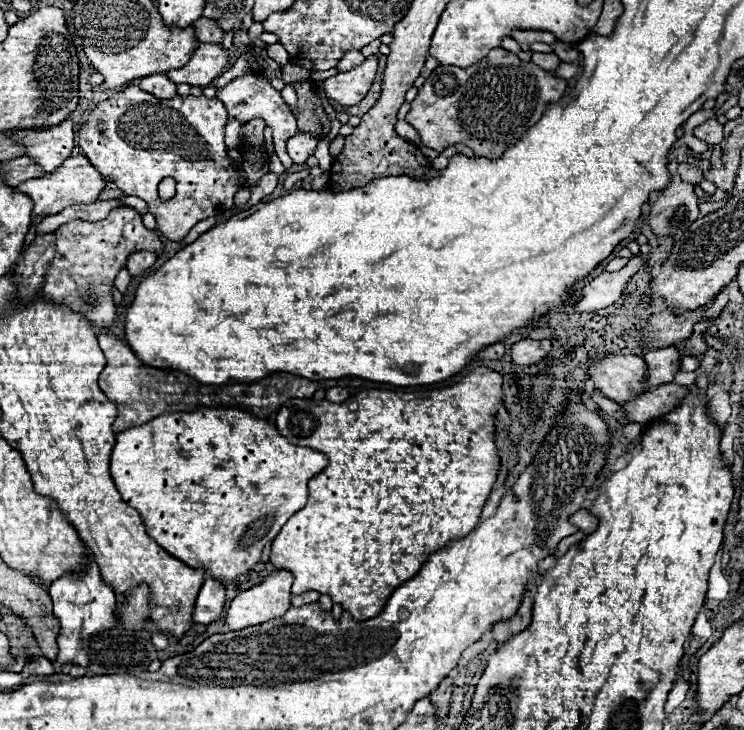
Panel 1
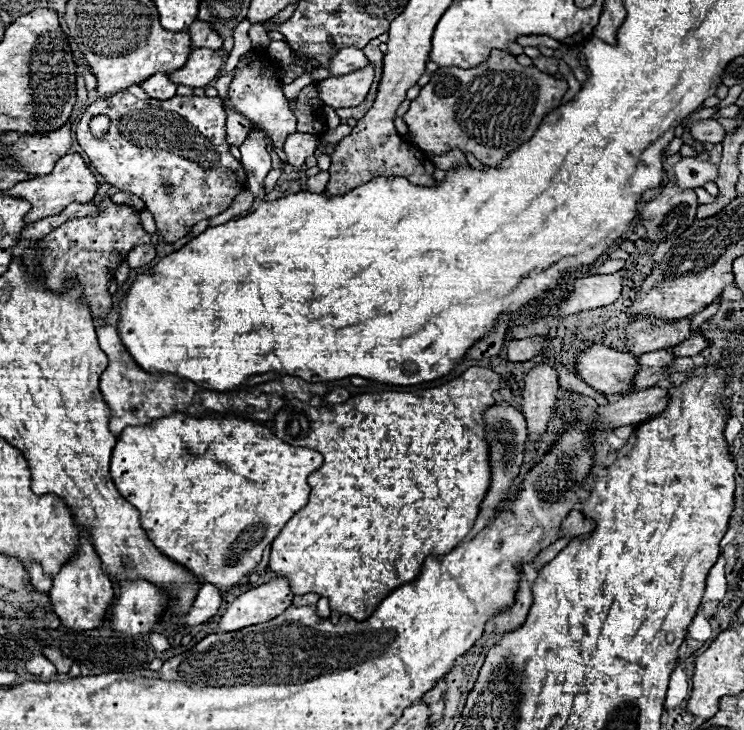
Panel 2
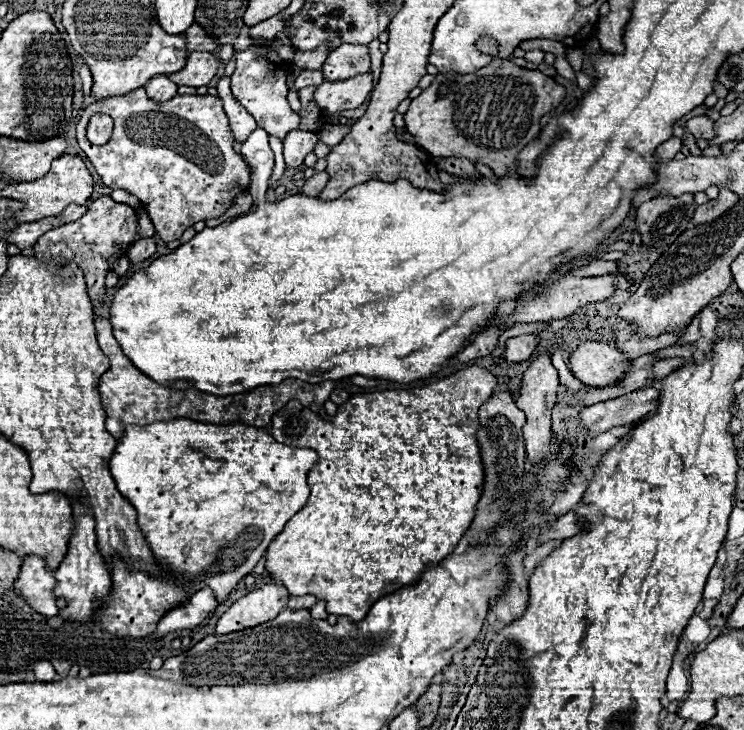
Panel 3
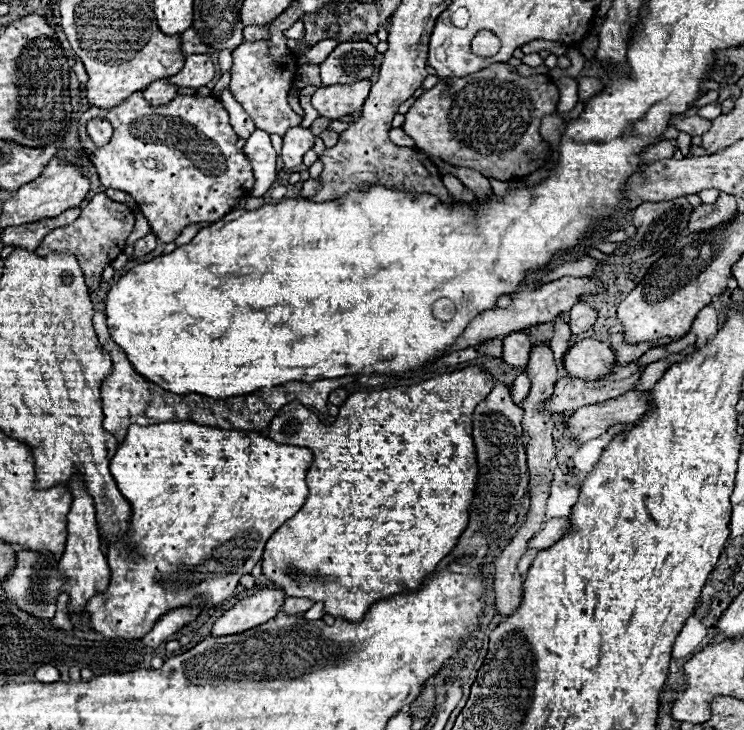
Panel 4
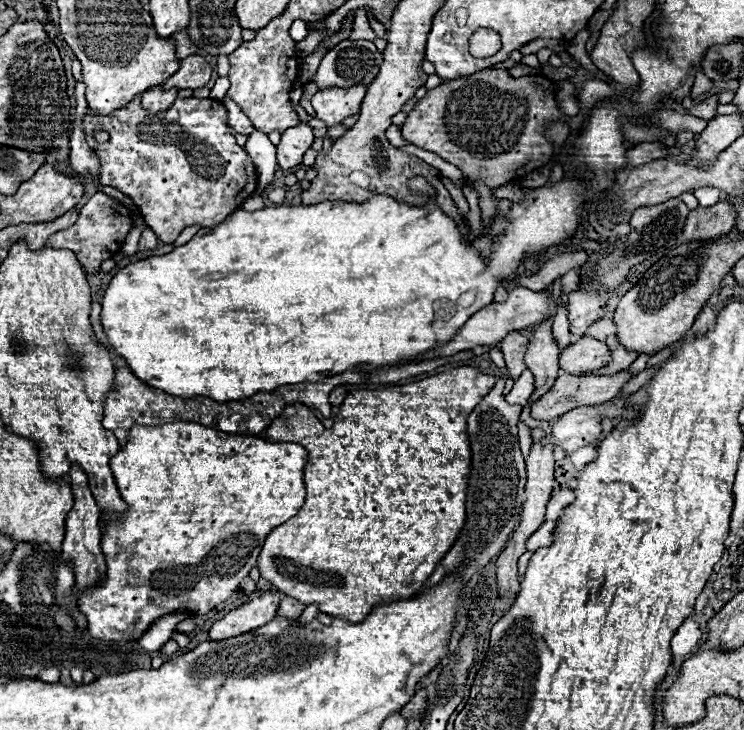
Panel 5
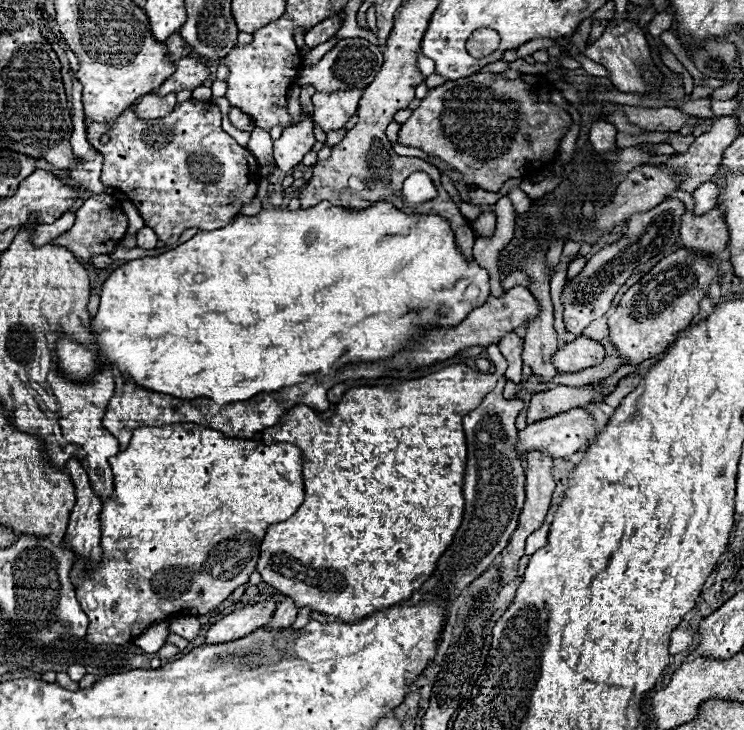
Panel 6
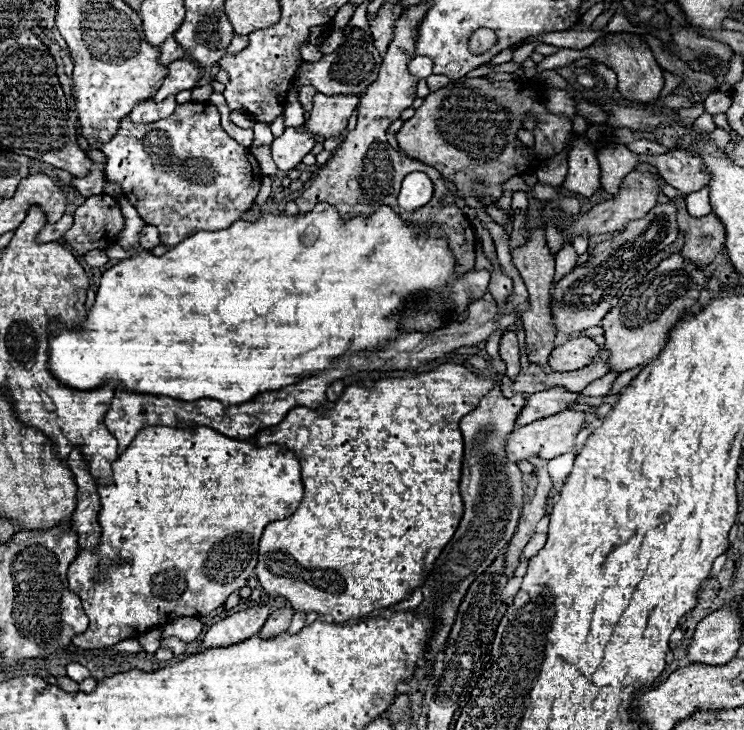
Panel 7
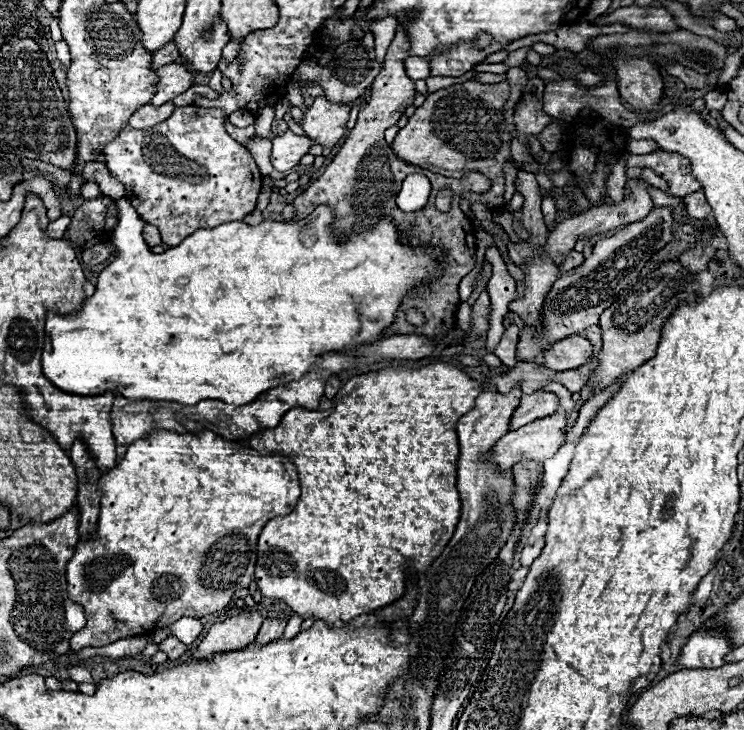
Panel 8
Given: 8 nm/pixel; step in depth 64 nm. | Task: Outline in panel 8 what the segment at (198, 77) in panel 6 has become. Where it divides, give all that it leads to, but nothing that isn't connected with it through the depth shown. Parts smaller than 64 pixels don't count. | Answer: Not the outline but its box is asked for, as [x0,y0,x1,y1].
[152,62,194,106]

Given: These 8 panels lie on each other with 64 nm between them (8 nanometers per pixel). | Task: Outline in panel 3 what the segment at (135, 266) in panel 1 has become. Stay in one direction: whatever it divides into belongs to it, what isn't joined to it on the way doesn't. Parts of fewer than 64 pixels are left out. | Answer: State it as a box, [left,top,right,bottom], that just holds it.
[128,238,156,264]

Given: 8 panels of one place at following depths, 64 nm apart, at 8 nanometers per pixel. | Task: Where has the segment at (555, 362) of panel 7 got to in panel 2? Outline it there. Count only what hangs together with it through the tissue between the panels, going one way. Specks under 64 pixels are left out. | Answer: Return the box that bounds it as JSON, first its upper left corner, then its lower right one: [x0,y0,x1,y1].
[576,344,638,398]

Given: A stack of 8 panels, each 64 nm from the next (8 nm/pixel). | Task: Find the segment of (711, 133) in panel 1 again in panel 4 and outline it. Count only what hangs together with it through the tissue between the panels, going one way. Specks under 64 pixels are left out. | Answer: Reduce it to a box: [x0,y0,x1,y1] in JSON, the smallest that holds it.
[670,116,712,136]

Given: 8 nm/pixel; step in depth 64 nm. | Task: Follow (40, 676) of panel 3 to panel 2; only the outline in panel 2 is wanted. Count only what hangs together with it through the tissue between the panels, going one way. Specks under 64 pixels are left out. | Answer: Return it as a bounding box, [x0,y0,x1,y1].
[25,655,56,680]

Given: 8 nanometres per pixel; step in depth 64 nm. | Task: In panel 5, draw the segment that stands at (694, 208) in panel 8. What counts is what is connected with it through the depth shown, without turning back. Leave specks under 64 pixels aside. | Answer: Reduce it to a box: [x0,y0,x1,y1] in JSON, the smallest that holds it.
[694,188,720,206]

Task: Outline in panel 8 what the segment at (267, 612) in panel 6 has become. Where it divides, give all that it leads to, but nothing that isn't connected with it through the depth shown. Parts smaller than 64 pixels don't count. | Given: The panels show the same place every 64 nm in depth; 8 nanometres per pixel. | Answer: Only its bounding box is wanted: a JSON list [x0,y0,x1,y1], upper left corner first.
[192,612,266,660]

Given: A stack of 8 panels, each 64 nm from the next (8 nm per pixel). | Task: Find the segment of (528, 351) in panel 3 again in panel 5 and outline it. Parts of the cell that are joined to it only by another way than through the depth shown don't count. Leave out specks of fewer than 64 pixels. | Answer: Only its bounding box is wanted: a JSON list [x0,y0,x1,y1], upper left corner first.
[500,332,528,378]

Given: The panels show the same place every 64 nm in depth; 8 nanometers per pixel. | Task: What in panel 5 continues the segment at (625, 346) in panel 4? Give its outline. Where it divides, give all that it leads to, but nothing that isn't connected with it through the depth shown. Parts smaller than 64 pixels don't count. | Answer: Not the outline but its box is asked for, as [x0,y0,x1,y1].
[596,334,638,374]

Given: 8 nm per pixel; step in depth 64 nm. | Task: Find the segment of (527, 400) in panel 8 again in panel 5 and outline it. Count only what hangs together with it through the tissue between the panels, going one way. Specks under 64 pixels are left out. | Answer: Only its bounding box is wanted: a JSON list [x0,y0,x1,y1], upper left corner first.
[532,370,634,420]

